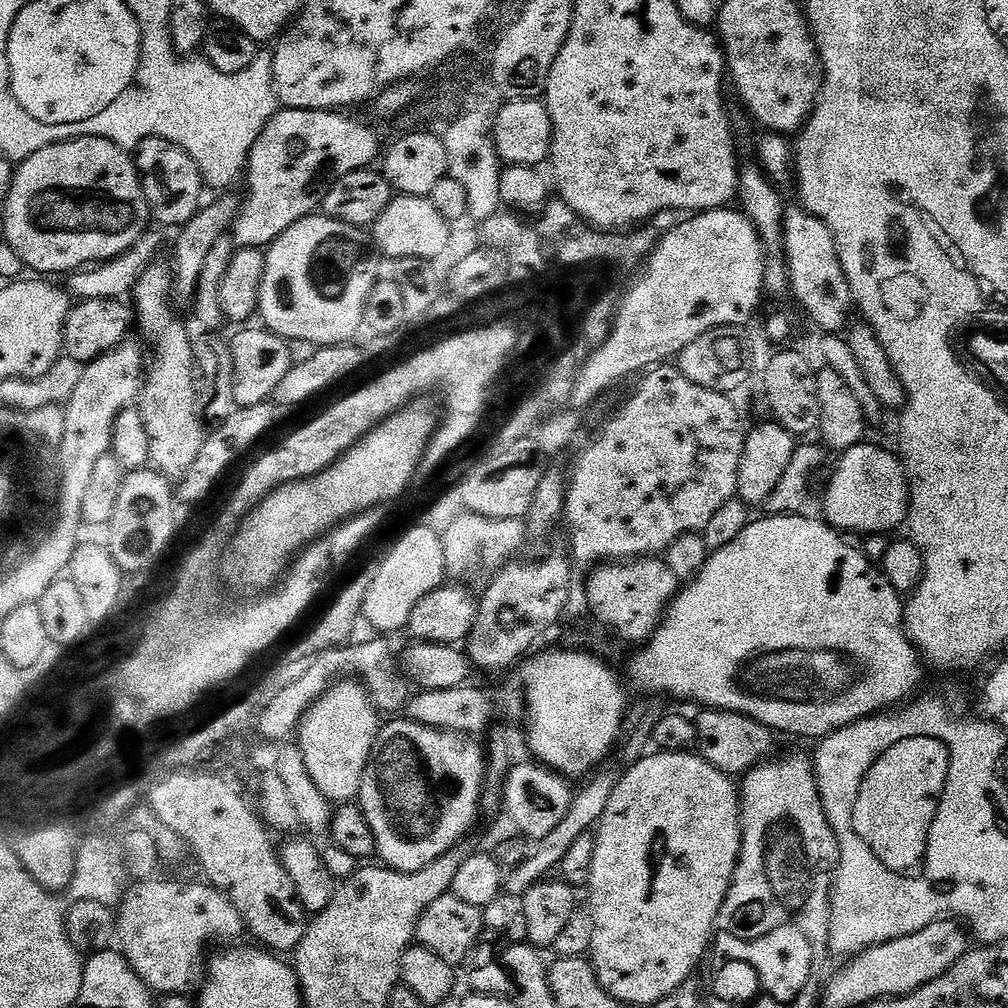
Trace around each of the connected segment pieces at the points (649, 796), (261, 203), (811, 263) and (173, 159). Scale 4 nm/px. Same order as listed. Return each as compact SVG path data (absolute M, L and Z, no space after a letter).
M659 750L653 753L653 756L645 754L635 764L627 765L623 769L618 786L614 786L614 794L610 794L610 802L606 802L606 810L594 832L596 837L594 866L586 885L589 904L587 907L590 909L592 918L592 950L590 953L592 968L596 972L600 985L615 1000L621 1000L625 1006L632 1006L632 1004L654 1006L662 998L678 990L678 986L693 979L695 972L692 971L699 964L701 967L709 951L712 927L716 925L716 919L722 910L722 902L732 885L736 863L740 860L740 793L737 785L724 773L706 763L704 757L699 754Z
M281 107L273 116L268 117L268 124L262 134L258 134L258 142L254 142L248 156L248 197L239 205L236 223L230 229L230 235L239 247L267 249L283 232L290 230L290 226L313 215L323 205L324 195L338 177L375 165L375 160L377 163L382 152L379 134L366 121L348 115L352 114L345 114L340 110L323 112Z
M795 207L785 211L783 222L782 255L788 266L788 292L800 303L801 310L821 328L821 333L843 333L849 323L848 315L854 312L854 301L850 282L838 258L834 234L826 222L811 216L803 207Z
M146 138L135 149L136 168L140 171L140 181L144 187L144 197L148 203L151 219L160 224L176 224L183 226L200 211L205 199L206 185L200 167L190 158L186 150L174 146L174 142L166 142L162 138Z

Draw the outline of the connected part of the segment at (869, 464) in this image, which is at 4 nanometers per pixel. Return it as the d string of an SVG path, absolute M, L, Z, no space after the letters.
M865 442L856 444L846 450L836 464L836 469L830 472L824 492L823 519L841 533L848 532L888 532L905 523L908 519L908 474L904 465L895 451L887 452L876 444Z

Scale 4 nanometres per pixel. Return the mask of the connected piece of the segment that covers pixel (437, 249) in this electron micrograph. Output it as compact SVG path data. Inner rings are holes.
M393 195L390 206L371 225L370 235L379 251L392 262L402 258L434 260L450 242L449 221L438 214L434 202L427 196ZM385 252L385 253L384 253Z

